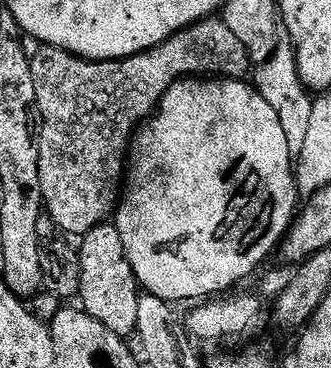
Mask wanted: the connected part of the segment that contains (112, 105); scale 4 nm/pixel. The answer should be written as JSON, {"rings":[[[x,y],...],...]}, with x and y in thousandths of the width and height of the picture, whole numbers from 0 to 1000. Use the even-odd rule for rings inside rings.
{"rings":[[[631,46],[526,90],[474,128],[378,160],[245,160],[172,128],[142,122],[94,152],[109,291],[127,326],[124,435],[115,473],[142,582],[205,639],[251,644],[296,611],[329,603],[363,549],[369,489],[381,476],[387,402],[405,359],[483,288],[489,264],[547,215],[571,209],[674,209],[734,217],[755,193],[749,139],[695,90],[674,49]]]}

